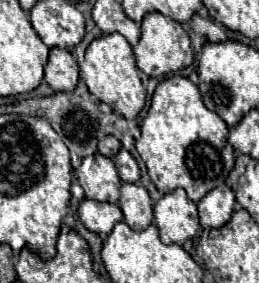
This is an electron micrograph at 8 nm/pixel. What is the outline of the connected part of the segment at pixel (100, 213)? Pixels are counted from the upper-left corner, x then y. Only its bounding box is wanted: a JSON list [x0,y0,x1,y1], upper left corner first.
[78,198,122,234]

